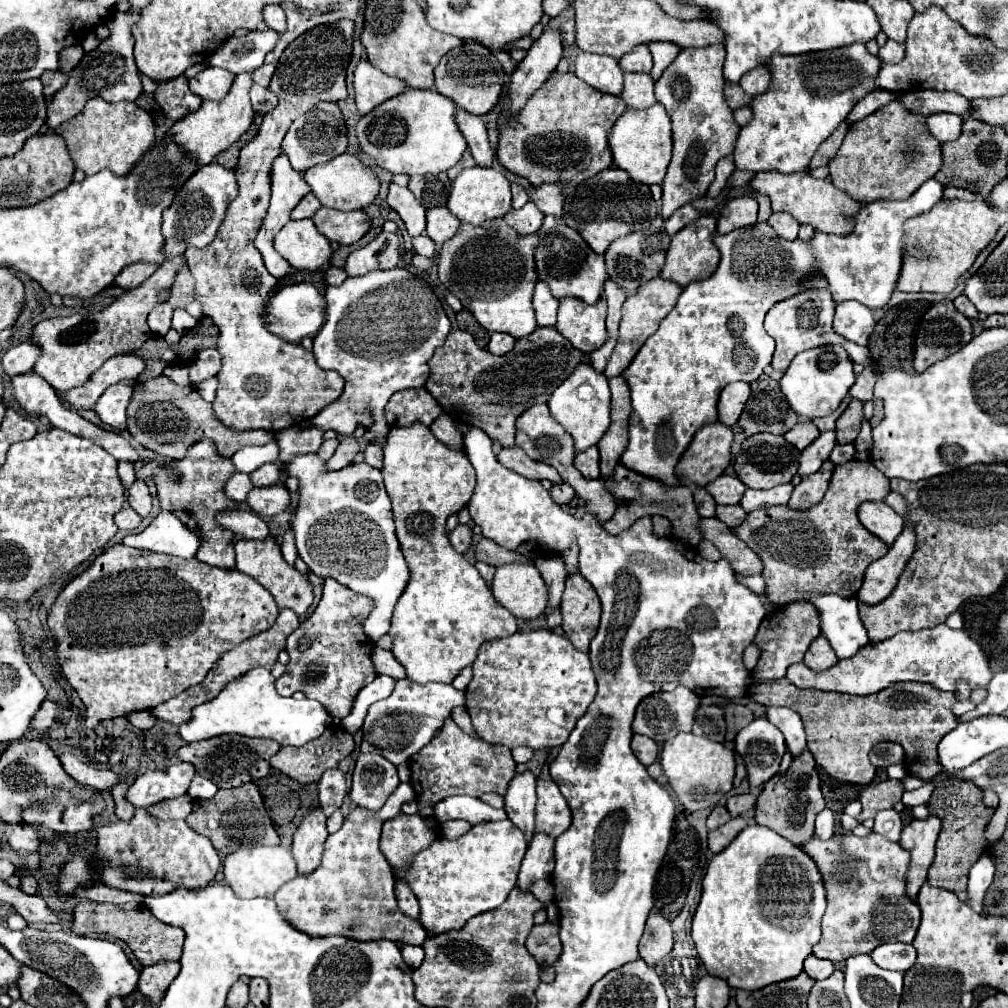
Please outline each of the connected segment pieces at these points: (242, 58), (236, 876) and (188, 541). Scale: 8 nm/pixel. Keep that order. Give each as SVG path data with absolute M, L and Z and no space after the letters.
M271 29L251 31L245 37L229 37L217 47L209 65L227 69L231 73L251 73L263 65L265 55L273 51L279 35Z
M253 847L253 849L237 849L235 853L227 855L223 861L225 867L225 881L235 891L237 897L273 897L281 885L297 877L295 859L289 849L277 847Z
M159 513L143 533L127 535L121 543L155 553L177 555L181 559L195 557L199 549L199 537L171 513Z

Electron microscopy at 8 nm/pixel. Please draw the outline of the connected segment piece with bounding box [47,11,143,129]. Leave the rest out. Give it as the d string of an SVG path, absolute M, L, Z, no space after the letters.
M127 11L127 13L115 13L113 17L109 17L109 21L105 25L111 31L111 37L101 41L101 45L97 49L93 49L91 53L87 53L81 59L81 63L69 73L67 85L59 93L55 93L55 97L49 101L47 125L51 129L55 129L63 121L81 113L85 103L93 97L101 97L109 103L119 103L119 101L135 101L143 93L139 71L137 71L135 59L133 59L135 39L131 35L131 29L139 21L139 15L141 15L141 11Z

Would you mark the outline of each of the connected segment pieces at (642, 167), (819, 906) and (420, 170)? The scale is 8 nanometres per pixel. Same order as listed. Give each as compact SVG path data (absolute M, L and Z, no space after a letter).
M655 103L649 109L633 109L629 107L613 125L609 133L609 147L613 151L613 161L619 169L631 173L635 181L643 181L647 185L663 183L665 171L671 161L671 119L661 103Z
M749 825L729 847L711 859L703 877L701 901L693 915L691 937L709 975L725 979L733 989L757 991L771 983L789 981L803 971L803 961L821 939L825 905L827 891L815 861L773 829Z
M407 89L381 103L357 121L355 133L363 153L389 173L439 175L453 167L467 149L465 137L455 125L455 103L437 91Z

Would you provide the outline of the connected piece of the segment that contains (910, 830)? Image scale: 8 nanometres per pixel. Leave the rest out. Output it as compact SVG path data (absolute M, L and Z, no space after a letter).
M931 815L927 819L913 819L901 833L901 847L911 853L911 865L907 873L907 891L915 899L921 885L927 881L927 869L933 863L935 843L941 831L941 819Z

